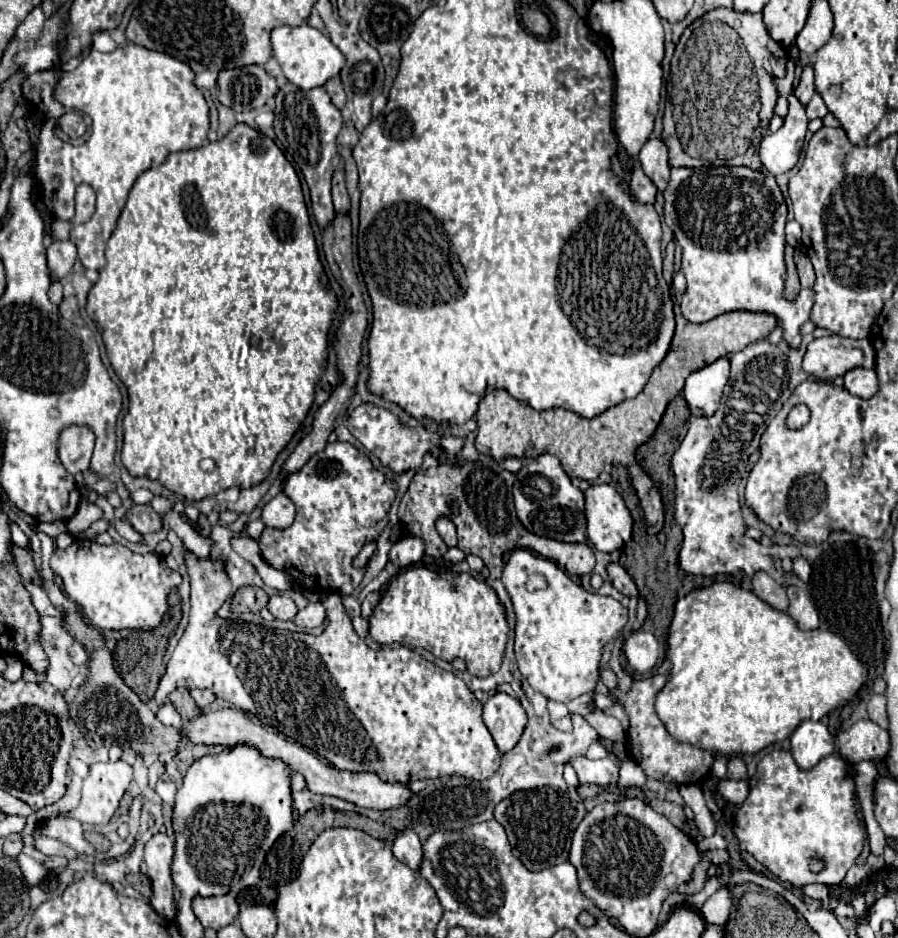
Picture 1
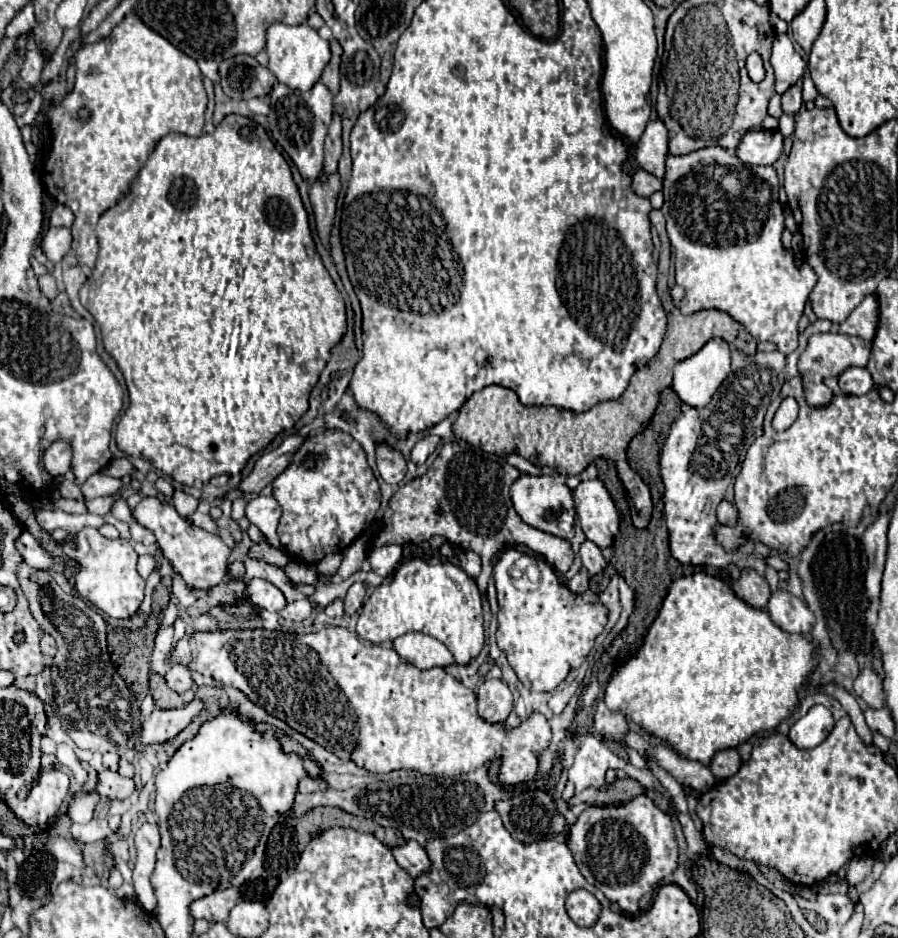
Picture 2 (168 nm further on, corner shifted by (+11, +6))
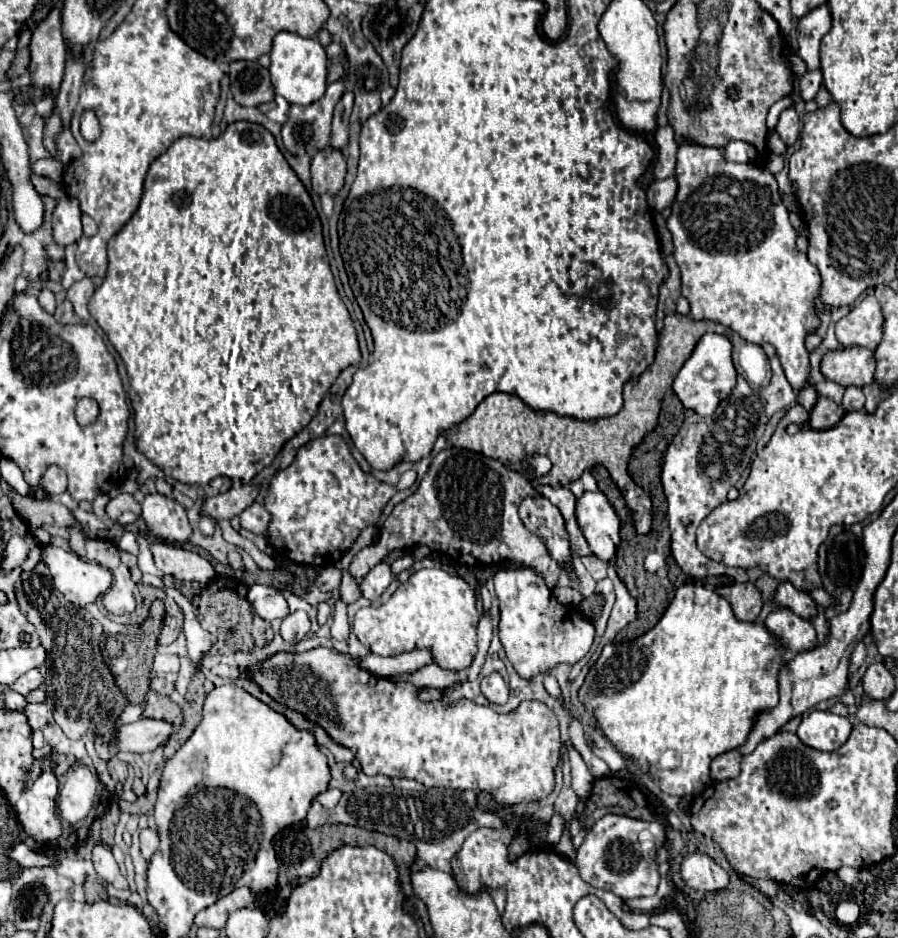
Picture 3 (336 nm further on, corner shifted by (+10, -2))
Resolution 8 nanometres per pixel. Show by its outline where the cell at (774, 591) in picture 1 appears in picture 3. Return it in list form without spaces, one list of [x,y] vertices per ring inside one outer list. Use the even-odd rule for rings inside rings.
[[[745,582],[745,584],[731,584],[731,586],[721,586],[717,592],[731,604],[733,614],[741,622],[755,622],[757,614],[763,608],[763,600],[755,584]]]

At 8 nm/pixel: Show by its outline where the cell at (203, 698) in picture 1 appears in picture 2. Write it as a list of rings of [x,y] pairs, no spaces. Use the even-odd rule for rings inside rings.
[[[172,666],[164,678],[166,678],[166,684],[178,694],[192,688],[192,676],[190,676],[190,670],[186,666]]]

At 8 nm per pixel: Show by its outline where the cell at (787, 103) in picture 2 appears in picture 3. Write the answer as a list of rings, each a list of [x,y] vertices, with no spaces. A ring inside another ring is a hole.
[[[795,108],[783,110],[783,114],[781,114],[775,130],[777,130],[779,138],[785,142],[785,146],[795,144],[795,140],[799,136],[799,116],[797,116]]]

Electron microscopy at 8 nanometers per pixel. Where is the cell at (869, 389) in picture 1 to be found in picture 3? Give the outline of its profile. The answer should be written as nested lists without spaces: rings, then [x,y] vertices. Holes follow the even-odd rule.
[[[847,386],[845,388],[845,394],[843,394],[843,410],[845,412],[855,412],[855,410],[861,410],[865,406],[865,396],[861,392],[861,388],[857,386]]]

